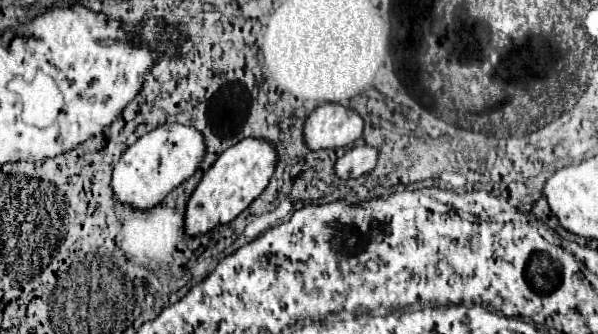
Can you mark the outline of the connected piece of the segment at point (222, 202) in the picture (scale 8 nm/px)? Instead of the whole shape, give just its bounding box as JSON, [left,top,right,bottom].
[184,139,278,237]

